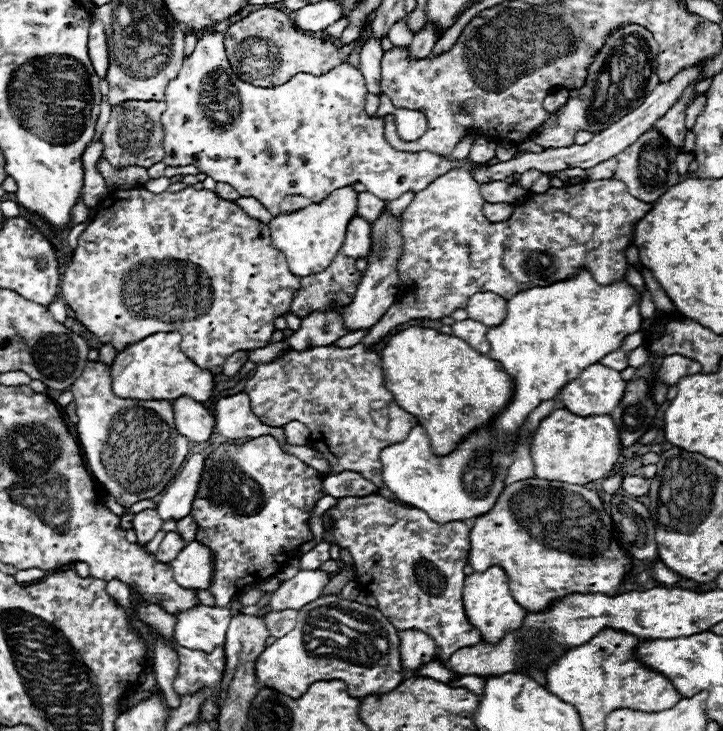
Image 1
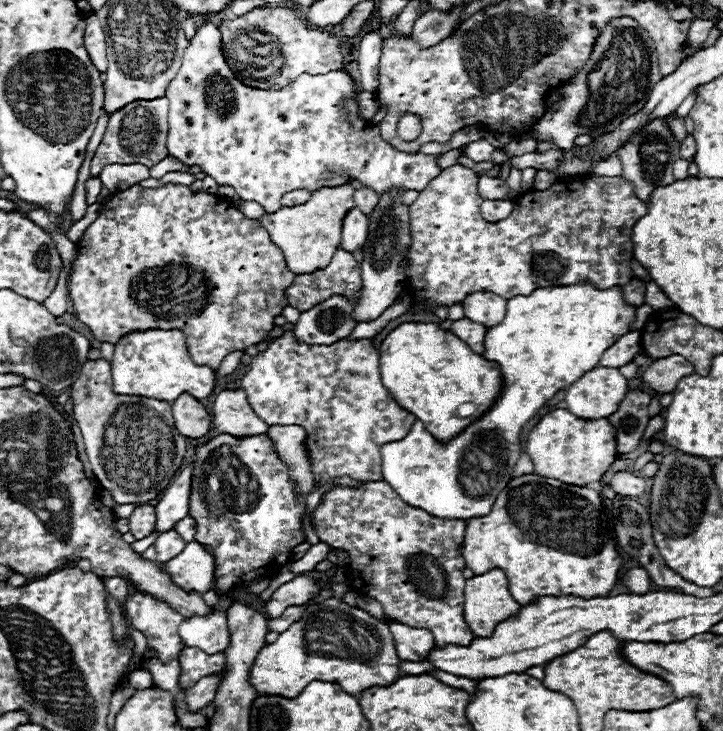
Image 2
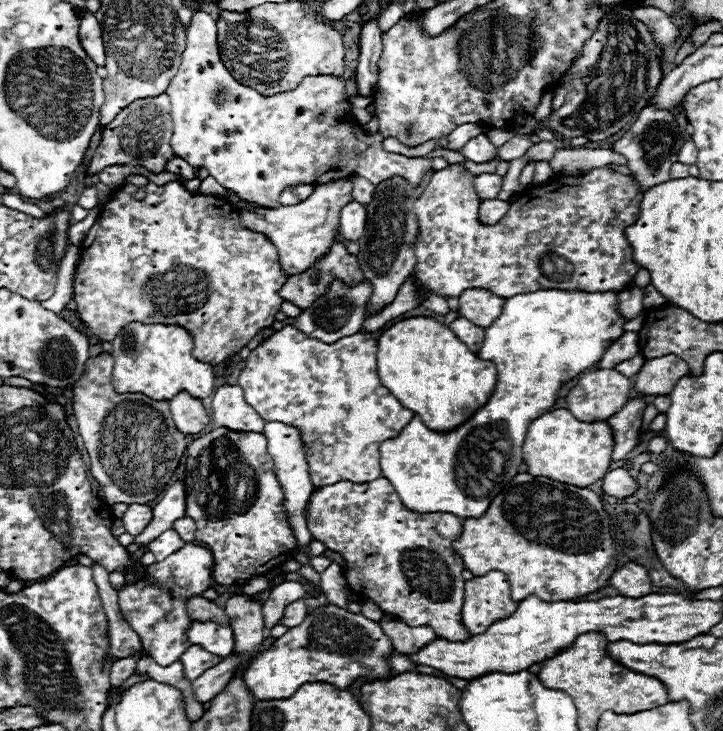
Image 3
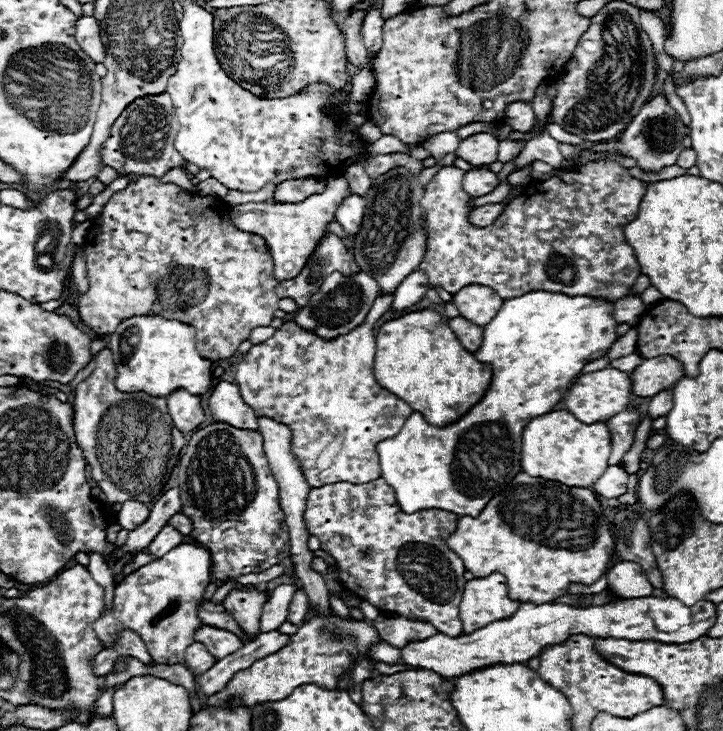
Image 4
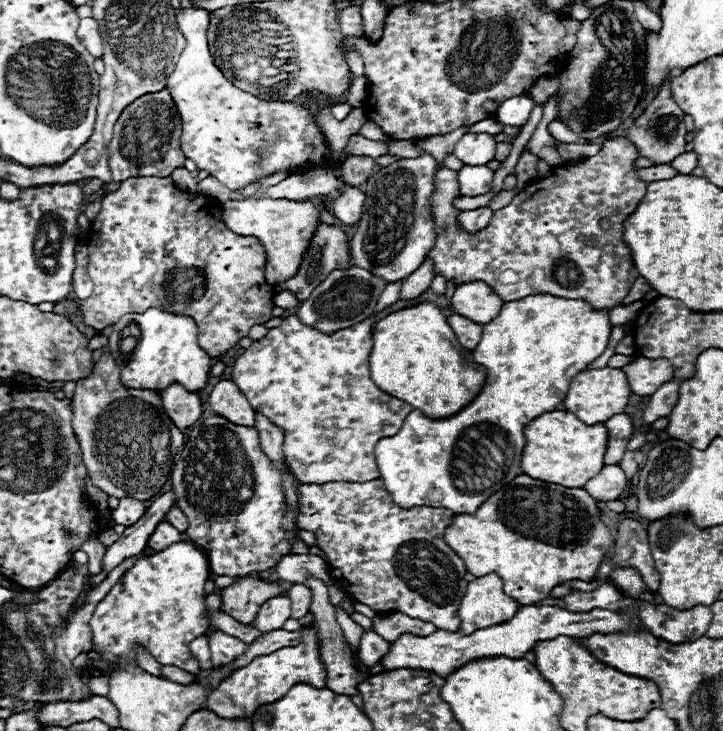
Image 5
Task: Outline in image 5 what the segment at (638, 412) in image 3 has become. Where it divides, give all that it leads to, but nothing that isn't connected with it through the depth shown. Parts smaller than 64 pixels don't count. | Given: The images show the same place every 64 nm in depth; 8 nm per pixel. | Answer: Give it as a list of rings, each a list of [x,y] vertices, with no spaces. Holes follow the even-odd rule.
[[[616,414],[610,420],[606,420],[604,426],[608,428],[608,452],[604,456],[604,462],[620,464],[620,460],[626,452],[626,446],[634,434],[632,418],[628,414]]]

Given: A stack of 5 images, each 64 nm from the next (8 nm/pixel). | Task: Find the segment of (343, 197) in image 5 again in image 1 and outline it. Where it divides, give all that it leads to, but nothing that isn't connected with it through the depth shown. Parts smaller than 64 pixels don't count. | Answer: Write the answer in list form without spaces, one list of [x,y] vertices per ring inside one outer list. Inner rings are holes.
[[[356,216],[350,220],[348,224],[348,230],[346,230],[346,240],[344,240],[344,246],[340,248],[340,254],[348,256],[348,258],[368,258],[368,252],[370,252],[370,244],[372,244],[372,230],[370,230],[370,224]]]

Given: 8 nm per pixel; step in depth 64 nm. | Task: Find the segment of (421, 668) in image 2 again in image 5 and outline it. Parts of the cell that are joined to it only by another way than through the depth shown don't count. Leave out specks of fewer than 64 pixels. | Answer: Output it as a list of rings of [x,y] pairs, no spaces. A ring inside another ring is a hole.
[[[364,632],[360,640],[360,658],[366,666],[374,666],[382,656],[386,656],[390,644],[376,632]]]

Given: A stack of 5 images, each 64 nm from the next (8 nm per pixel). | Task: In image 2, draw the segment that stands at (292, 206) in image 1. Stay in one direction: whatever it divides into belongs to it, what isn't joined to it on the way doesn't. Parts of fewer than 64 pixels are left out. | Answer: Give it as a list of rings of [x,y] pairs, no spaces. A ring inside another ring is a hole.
[[[296,190],[296,192],[288,192],[282,196],[280,204],[282,206],[298,206],[298,204],[306,204],[310,200],[310,194],[304,190]]]

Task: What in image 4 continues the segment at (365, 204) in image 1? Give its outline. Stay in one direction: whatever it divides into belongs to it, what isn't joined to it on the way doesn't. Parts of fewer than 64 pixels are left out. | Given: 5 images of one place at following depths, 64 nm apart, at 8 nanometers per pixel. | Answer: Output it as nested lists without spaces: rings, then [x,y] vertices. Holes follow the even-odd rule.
[[[352,166],[348,168],[348,172],[344,172],[344,178],[350,184],[350,192],[358,194],[358,196],[366,196],[368,188],[372,186],[372,180],[368,178],[368,174],[364,172],[364,168],[360,166]]]

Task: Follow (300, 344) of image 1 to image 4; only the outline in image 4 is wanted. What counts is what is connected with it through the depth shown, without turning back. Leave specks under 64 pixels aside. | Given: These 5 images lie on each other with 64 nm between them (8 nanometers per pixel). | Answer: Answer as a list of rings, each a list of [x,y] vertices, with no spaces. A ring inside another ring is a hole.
[[[334,272],[332,276],[328,276],[328,280],[324,280],[320,292],[316,292],[316,296],[312,296],[312,300],[296,314],[296,324],[304,330],[318,334],[324,340],[334,340],[336,336],[348,334],[366,320],[376,296],[378,284],[366,272],[358,272],[350,278],[342,276],[340,272]]]

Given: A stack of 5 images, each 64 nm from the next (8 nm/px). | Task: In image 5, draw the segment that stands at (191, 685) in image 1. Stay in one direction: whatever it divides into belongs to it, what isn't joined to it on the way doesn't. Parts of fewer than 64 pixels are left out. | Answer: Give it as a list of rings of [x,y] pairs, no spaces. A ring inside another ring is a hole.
[[[198,636],[196,640],[192,640],[192,644],[190,644],[190,652],[192,652],[192,656],[198,660],[200,670],[210,670],[210,668],[212,668],[210,648],[208,648],[208,642],[204,640],[204,636]]]

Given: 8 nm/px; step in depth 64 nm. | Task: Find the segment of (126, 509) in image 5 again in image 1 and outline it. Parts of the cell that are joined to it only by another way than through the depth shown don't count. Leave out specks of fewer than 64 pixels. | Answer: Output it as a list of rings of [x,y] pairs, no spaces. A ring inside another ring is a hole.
[[[142,510],[134,516],[134,522],[132,522],[134,530],[136,530],[136,536],[138,536],[138,542],[140,544],[146,544],[150,542],[156,532],[162,528],[162,518],[156,510]]]

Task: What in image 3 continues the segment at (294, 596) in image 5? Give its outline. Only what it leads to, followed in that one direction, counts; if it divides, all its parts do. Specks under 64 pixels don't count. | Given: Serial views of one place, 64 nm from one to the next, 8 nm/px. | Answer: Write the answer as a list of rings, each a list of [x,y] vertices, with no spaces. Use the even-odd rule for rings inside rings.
[[[298,600],[298,602],[292,602],[286,608],[286,612],[284,612],[284,616],[282,616],[282,620],[278,624],[292,628],[292,626],[300,624],[304,620],[304,616],[306,616],[306,604],[304,604],[304,600]]]

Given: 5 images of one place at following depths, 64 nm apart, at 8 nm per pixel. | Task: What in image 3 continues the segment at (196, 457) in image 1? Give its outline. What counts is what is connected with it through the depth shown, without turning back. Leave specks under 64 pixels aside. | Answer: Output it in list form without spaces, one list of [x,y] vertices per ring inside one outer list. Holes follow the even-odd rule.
[[[184,480],[172,482],[172,486],[164,492],[164,496],[152,508],[152,512],[154,512],[152,524],[148,524],[148,528],[140,536],[136,536],[134,542],[148,544],[156,536],[160,536],[160,532],[166,532],[168,528],[172,528],[172,524],[178,518],[186,516],[186,486],[184,486]]]

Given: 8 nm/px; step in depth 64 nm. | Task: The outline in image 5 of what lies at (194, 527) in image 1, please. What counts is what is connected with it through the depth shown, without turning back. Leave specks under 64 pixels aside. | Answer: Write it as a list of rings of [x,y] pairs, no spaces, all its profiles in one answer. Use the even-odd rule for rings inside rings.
[[[172,508],[172,512],[168,512],[166,520],[168,520],[176,530],[180,530],[180,532],[186,532],[186,530],[188,530],[188,520],[186,520],[186,516],[182,514],[180,508]]]

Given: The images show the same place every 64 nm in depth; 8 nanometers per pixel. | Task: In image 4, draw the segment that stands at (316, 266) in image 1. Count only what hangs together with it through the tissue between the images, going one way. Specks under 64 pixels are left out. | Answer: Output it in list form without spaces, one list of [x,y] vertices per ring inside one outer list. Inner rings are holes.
[[[332,178],[324,192],[312,194],[298,204],[266,204],[266,202],[248,202],[240,206],[230,206],[230,218],[236,228],[262,236],[274,258],[274,276],[276,280],[290,280],[298,276],[312,256],[314,248],[320,244],[328,224],[336,220],[336,208],[350,194],[350,186],[346,178]]]

